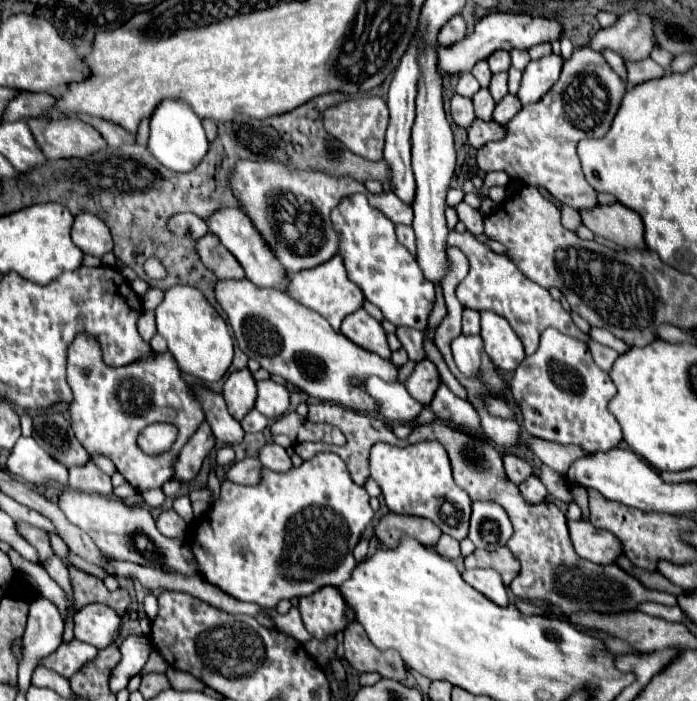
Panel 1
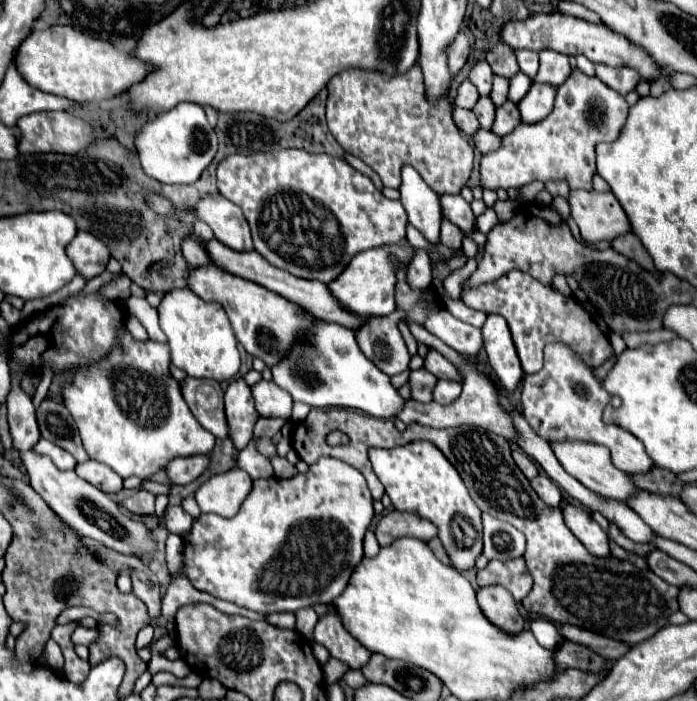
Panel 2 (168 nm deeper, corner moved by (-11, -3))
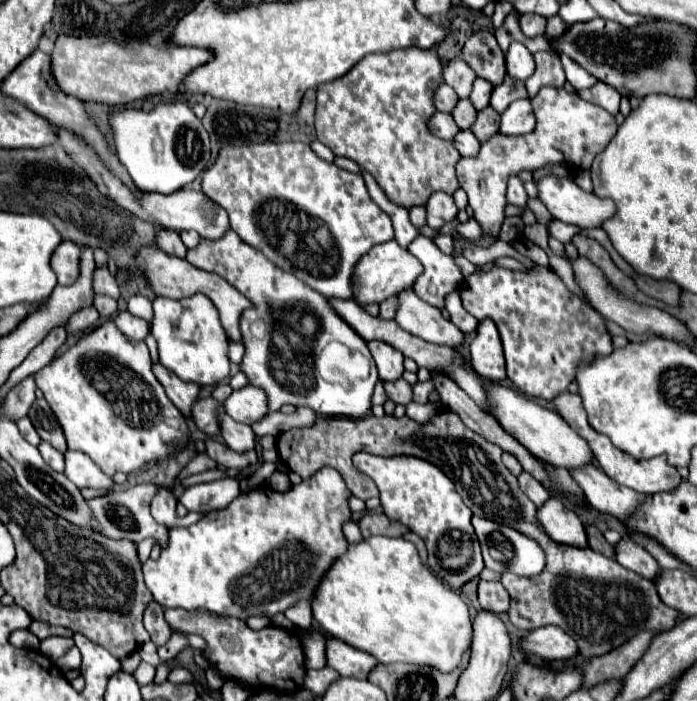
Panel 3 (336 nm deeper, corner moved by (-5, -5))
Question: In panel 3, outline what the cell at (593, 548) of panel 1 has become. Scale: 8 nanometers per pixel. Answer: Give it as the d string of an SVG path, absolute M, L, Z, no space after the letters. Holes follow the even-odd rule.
M550 497L550 501L546 501L542 509L538 509L538 521L554 541L580 549L588 547L584 523L572 507L566 507L562 499Z

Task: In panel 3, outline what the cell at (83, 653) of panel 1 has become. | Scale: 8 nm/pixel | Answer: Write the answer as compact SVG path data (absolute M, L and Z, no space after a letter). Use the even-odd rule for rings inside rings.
M72 647L64 657L60 657L60 659L56 661L56 665L58 665L58 669L60 669L62 673L80 669L80 663L82 663L82 655L80 655L78 647Z

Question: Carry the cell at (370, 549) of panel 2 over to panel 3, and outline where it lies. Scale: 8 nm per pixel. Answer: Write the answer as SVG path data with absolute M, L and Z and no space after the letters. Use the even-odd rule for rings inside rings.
M348 521L348 525L344 527L344 535L346 535L346 539L348 539L352 545L364 541L364 537L362 537L362 533L360 533L360 527L358 527L354 521Z

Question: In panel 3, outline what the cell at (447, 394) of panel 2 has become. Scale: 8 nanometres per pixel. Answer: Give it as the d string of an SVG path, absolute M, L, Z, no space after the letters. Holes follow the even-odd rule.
M430 379L428 381L418 381L414 385L414 401L416 403L428 403L432 393L434 393L434 385L432 385Z

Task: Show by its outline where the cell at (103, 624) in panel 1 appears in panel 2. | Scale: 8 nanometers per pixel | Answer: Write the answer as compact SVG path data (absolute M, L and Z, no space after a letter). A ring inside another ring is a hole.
M76 627L74 633L70 635L74 645L90 645L96 639L98 631L96 629L84 629L84 627Z

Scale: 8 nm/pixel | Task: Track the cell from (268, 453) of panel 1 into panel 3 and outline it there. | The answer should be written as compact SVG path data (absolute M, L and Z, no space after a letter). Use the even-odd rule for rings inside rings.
M222 415L222 439L236 453L256 449L256 445L258 445L252 427L246 423L238 423L228 415Z

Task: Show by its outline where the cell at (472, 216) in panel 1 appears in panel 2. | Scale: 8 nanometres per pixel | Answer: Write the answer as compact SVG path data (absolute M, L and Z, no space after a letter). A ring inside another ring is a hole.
M440 195L440 207L444 219L458 225L462 231L474 231L476 217L470 209L470 203L466 203L462 195Z

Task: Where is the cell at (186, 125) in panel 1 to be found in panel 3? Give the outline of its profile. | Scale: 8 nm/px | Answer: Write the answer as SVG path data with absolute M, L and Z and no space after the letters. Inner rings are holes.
M184 101L158 103L150 113L138 109L118 111L110 119L114 145L122 165L142 191L174 193L190 185L208 165L210 139L202 121Z

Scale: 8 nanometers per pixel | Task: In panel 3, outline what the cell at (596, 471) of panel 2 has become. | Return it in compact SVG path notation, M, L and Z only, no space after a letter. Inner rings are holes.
M486 381L486 389L490 391L490 405L502 429L506 429L516 441L520 441L526 449L530 449L538 459L564 469L580 469L584 465L594 463L594 453L586 443L586 439L580 437L574 429L570 429L558 413L530 401L526 395L510 387Z

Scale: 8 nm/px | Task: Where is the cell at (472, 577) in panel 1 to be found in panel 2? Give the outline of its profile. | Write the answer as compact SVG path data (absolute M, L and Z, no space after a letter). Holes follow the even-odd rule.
M482 587L478 591L478 605L484 611L484 617L500 627L500 631L508 635L518 635L524 629L524 619L518 611L518 605L504 587Z

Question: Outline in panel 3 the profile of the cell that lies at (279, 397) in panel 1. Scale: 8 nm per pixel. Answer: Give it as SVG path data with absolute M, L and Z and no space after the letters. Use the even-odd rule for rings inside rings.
M246 385L228 397L224 407L234 421L250 425L268 415L268 395L260 387Z

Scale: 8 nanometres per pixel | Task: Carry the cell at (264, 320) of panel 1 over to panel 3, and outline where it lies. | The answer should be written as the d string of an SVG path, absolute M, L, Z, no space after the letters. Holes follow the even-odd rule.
M142 249L142 253L138 255L138 265L142 267L144 275L148 277L152 289L156 295L160 297L170 297L170 299L184 299L184 297L192 297L194 293L204 293L218 309L220 313L220 321L222 327L228 335L230 341L234 343L242 343L242 335L240 335L240 317L246 309L252 307L252 301L246 299L242 293L238 293L238 289L234 289L226 279L218 277L216 273L204 271L200 267L194 267L192 263L188 263L186 259L178 259L178 257L170 257L166 253L162 253L160 249Z

